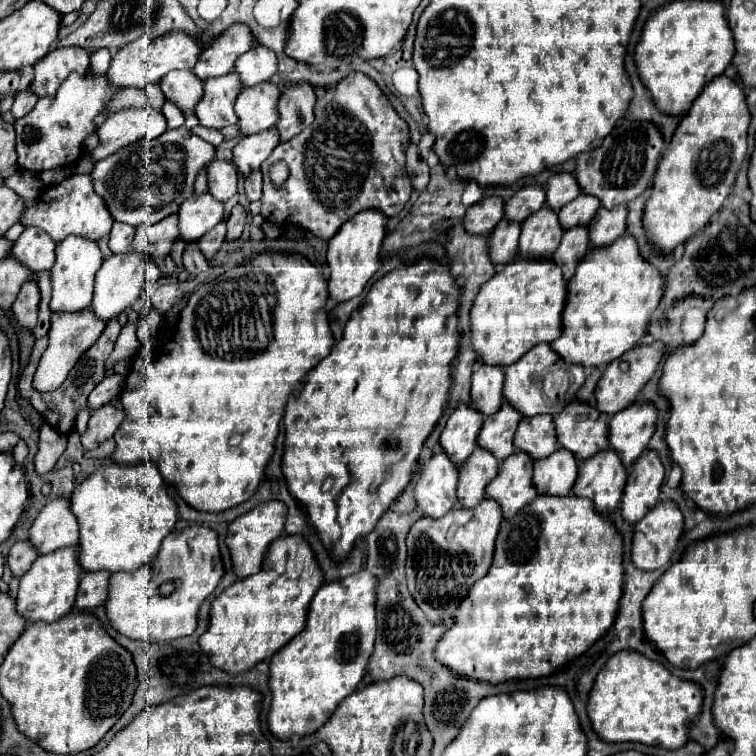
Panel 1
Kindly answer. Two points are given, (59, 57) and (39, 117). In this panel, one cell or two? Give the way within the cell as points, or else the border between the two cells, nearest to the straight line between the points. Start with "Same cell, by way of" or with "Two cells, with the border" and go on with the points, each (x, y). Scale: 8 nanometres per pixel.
Two cells, with the border (38, 98), (56, 95), (62, 82), (67, 80), (70, 74), (76, 73), (80, 76), (85, 76), (90, 72)

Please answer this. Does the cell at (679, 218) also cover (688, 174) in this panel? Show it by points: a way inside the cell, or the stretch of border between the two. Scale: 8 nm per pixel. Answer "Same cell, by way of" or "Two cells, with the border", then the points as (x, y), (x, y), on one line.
Same cell, by way of (676, 205)

